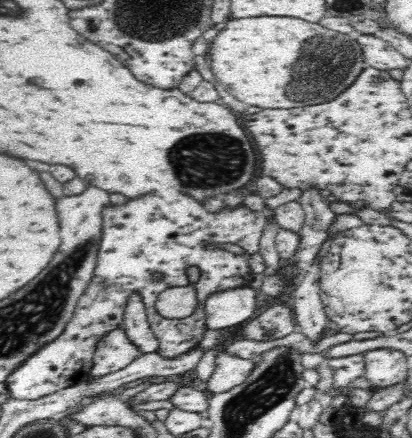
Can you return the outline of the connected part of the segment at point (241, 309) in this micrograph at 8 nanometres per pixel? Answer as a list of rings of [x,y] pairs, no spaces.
[[[230,288],[213,293],[206,298],[207,329],[219,330],[241,325],[256,311],[256,288]]]

